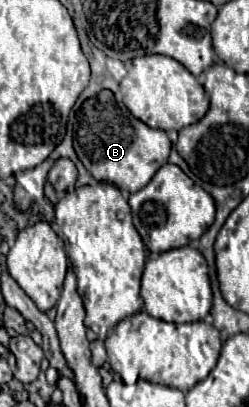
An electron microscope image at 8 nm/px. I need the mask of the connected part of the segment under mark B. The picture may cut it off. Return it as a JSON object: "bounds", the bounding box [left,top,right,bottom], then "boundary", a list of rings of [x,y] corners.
{"bounds":[74,89,170,191],"boundary":[[[108,89],[86,99],[78,111],[74,125],[74,151],[78,159],[96,181],[114,183],[120,191],[140,191],[152,179],[154,171],[168,161],[170,145],[166,131],[152,129],[136,119]]]}

